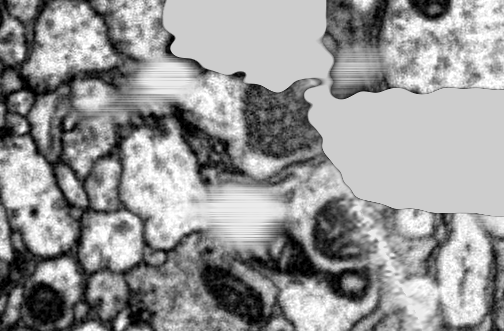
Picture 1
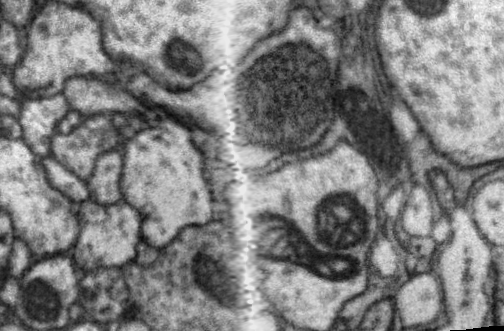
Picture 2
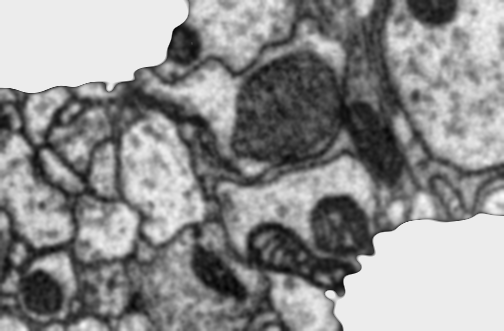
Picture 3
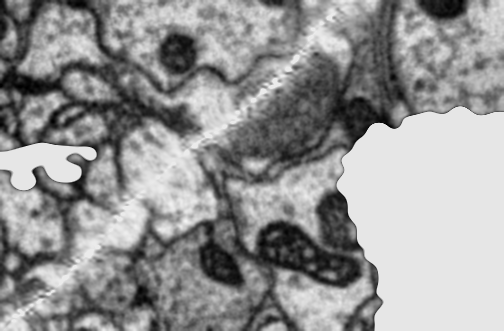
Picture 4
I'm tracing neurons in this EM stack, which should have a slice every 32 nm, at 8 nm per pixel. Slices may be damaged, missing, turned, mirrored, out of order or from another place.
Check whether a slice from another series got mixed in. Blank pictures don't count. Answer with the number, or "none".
none

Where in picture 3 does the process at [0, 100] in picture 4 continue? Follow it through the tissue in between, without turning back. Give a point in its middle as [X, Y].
[5, 94]

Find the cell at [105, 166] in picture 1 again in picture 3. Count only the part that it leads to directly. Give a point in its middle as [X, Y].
[102, 179]

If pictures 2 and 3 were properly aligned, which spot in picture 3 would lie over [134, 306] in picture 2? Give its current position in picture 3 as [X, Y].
[136, 299]

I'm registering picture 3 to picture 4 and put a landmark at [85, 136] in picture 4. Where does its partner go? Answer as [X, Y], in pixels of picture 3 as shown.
[89, 133]

